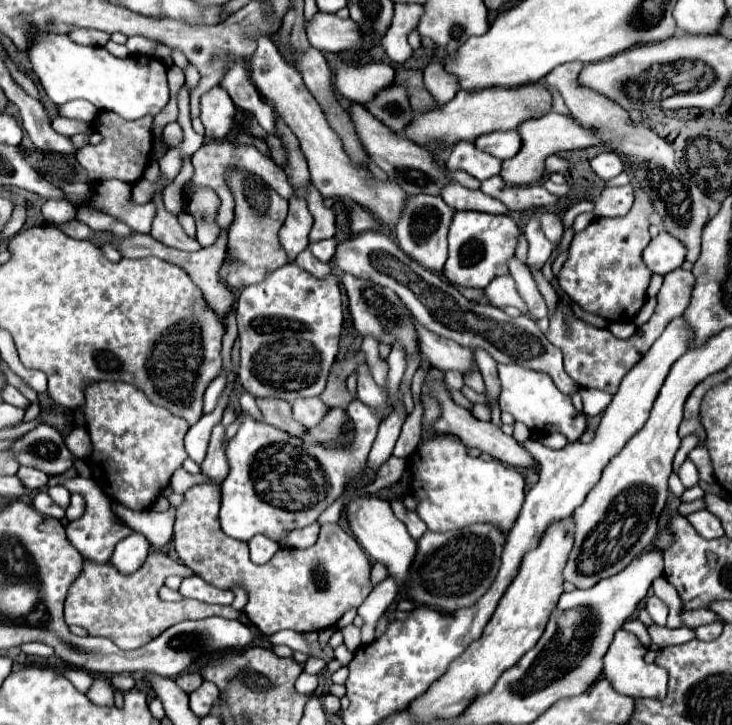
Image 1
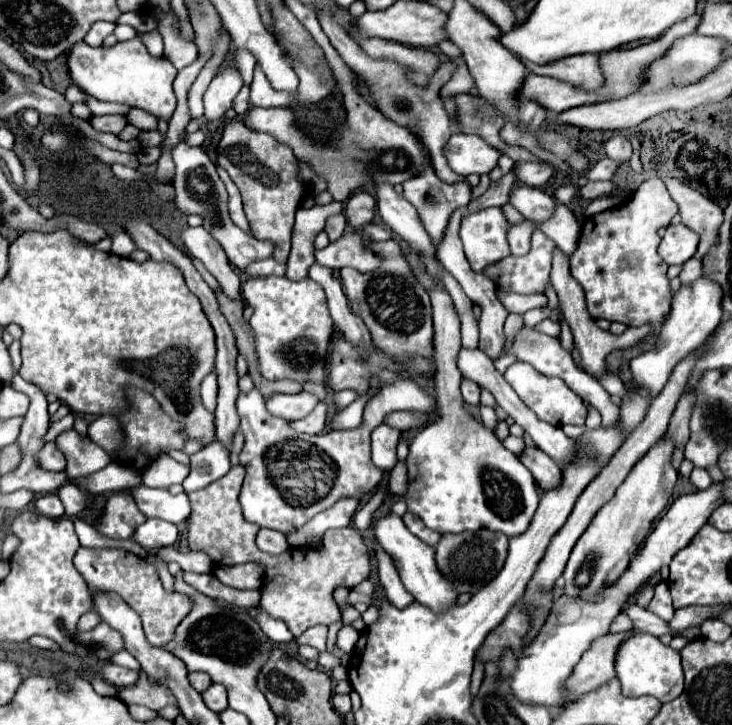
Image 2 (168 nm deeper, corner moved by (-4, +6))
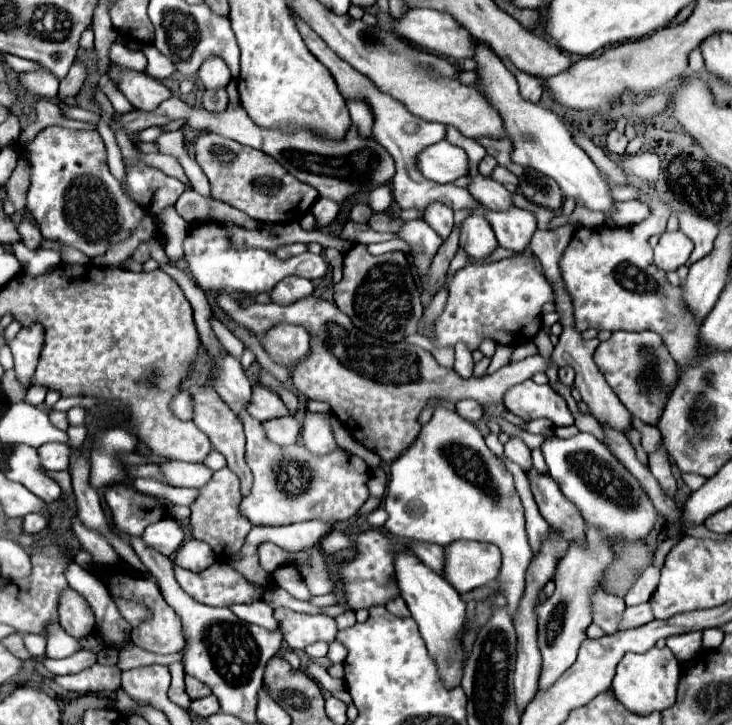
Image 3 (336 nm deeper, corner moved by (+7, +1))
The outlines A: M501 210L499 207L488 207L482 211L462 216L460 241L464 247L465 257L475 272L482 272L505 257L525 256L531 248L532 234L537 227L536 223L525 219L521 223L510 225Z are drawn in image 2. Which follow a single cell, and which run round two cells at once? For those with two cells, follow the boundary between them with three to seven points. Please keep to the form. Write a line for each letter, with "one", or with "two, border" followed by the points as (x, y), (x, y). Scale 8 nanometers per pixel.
A: two, border (510, 225), (506, 233), (510, 255)

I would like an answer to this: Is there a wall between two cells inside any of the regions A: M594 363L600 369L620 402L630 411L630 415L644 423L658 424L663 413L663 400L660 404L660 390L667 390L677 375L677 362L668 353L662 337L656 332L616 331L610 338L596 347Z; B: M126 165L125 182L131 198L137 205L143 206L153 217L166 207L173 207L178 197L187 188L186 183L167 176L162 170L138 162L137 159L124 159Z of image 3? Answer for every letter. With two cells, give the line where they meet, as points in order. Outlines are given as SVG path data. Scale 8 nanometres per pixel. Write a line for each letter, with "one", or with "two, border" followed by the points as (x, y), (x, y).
A: one
B: one

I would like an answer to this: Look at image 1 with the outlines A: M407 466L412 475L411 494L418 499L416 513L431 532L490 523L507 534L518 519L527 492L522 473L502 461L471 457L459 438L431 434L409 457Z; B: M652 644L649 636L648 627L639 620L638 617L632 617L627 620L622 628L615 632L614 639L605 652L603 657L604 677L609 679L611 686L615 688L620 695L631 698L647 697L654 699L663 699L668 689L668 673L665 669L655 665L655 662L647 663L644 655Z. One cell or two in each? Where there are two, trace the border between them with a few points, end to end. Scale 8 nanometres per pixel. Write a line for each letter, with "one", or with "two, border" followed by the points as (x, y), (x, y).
A: one
B: two, border (622, 628), (629, 630), (647, 648)

